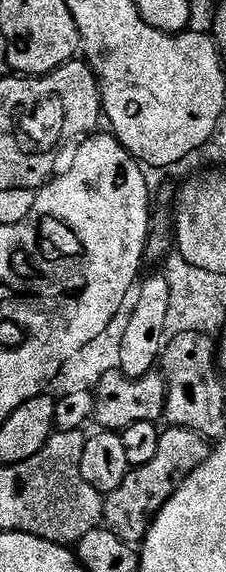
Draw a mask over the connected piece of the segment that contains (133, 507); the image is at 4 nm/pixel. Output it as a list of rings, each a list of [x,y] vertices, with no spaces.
[[[168,426],[167,432],[159,436],[156,456],[148,464],[128,470],[125,481],[106,496],[103,504],[103,517],[108,531],[112,531],[123,542],[132,545],[142,544],[151,528],[151,522],[171,499],[171,494],[185,481],[194,476],[196,469],[207,460],[208,440],[195,431],[186,431],[184,427]]]

